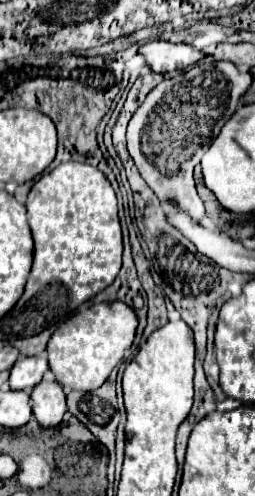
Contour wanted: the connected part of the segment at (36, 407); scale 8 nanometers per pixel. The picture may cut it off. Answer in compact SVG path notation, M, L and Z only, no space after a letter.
M40 382L32 390L30 400L32 400L32 412L36 414L42 426L50 428L62 422L66 414L66 396L58 382Z

